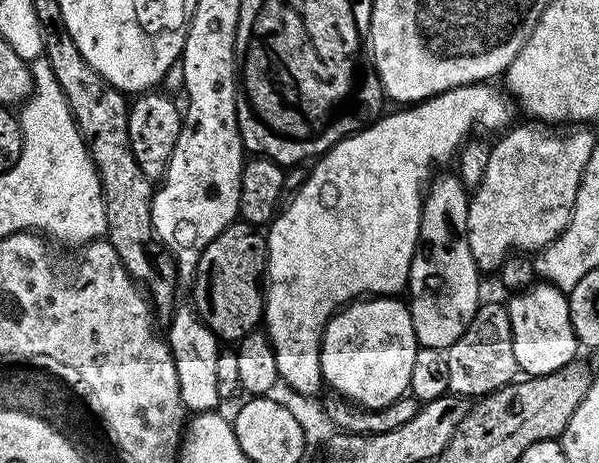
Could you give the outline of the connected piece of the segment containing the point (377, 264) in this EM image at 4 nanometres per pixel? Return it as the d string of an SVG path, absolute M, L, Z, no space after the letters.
M471 83L468 87L456 87L450 91L444 91L443 94L431 97L423 103L409 105L404 109L397 109L394 115L382 114L380 118L370 123L369 126L361 128L354 135L348 135L347 138L341 139L330 151L325 152L312 164L305 183L289 199L289 208L286 211L284 208L272 220L271 226L268 228L270 231L267 231L267 290L265 291L263 330L275 349L275 363L279 365L280 382L284 386L286 383L291 390L298 391L301 395L313 395L320 387L323 387L321 378L321 338L329 320L342 307L360 300L362 297L397 297L408 288L409 270L411 269L413 254L417 248L419 225L421 224L421 200L427 190L427 184L434 174L433 166L436 163L447 162L449 155L451 157L456 156L462 144L476 132L473 131L476 127L482 127L485 131L498 130L497 132L500 132L510 126L510 100L504 94L502 95L493 88L493 85L486 85L485 83Z

